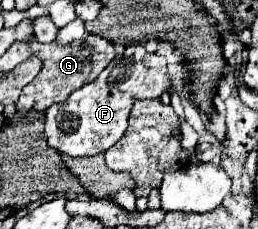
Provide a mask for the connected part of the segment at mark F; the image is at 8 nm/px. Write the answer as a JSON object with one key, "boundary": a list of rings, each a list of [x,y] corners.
{"boundary":[[[143,44],[127,46],[111,64],[87,86],[75,90],[65,102],[49,106],[45,118],[45,136],[51,148],[67,156],[95,156],[111,148],[127,130],[127,118],[137,100],[159,98],[169,90],[167,60],[149,54]]]}

